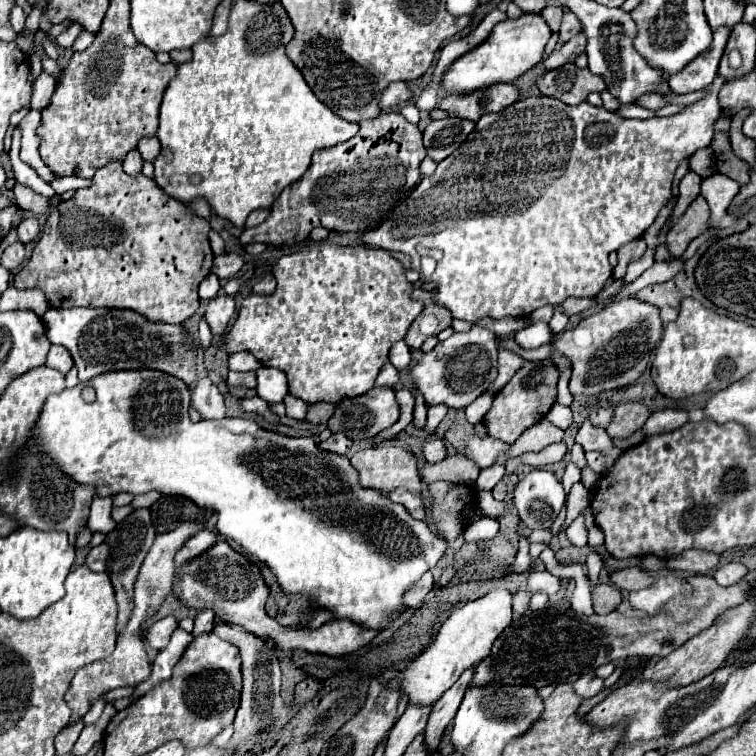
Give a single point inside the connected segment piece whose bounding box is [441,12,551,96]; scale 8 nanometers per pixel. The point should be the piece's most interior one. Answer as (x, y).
(515, 46)

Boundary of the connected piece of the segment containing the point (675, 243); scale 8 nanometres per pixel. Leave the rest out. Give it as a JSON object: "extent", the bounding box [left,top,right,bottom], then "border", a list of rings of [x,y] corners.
{"extent":[667,196,711,258],"border":[[[699,196],[685,210],[685,214],[677,220],[677,224],[667,234],[667,248],[675,258],[679,258],[685,252],[685,248],[689,246],[689,242],[693,238],[701,236],[703,232],[707,232],[711,228],[709,216],[711,216],[711,212],[709,212],[709,206],[703,196]]]}

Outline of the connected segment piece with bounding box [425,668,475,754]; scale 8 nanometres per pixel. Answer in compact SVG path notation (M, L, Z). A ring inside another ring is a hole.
M473 668L465 670L459 680L439 698L439 702L431 708L431 714L429 714L429 722L427 722L427 728L425 728L425 748L427 752L437 752L439 748L439 742L443 738L443 732L447 728L447 724L453 720L453 716L457 714L459 710L459 704L463 700L463 694L465 694L465 688L467 688L467 682L471 682L473 678Z

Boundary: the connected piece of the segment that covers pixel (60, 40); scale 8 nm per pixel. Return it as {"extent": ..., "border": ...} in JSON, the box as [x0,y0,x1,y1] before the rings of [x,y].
{"extent":[55,26,81,48],"border":[[[69,26],[67,30],[63,30],[57,38],[55,38],[55,44],[57,46],[61,46],[61,48],[71,48],[73,46],[73,42],[75,42],[75,38],[81,34],[81,26]]]}

